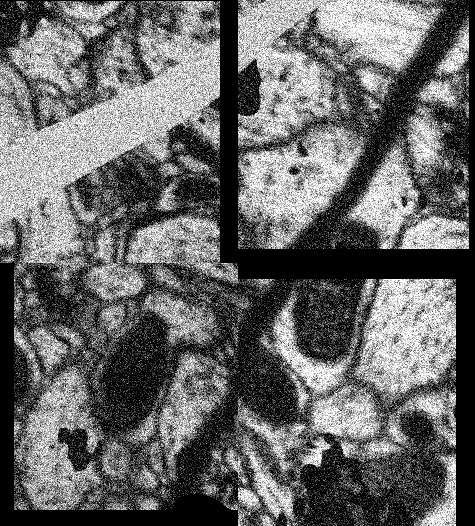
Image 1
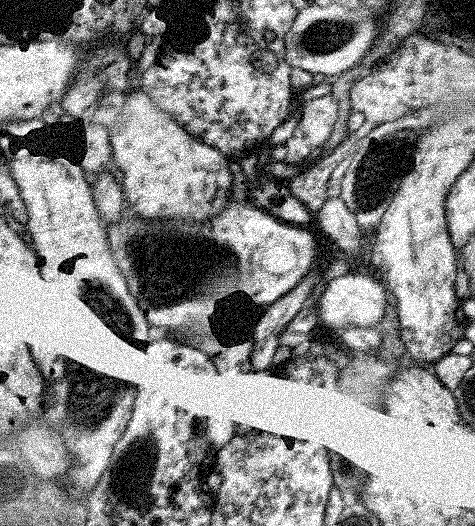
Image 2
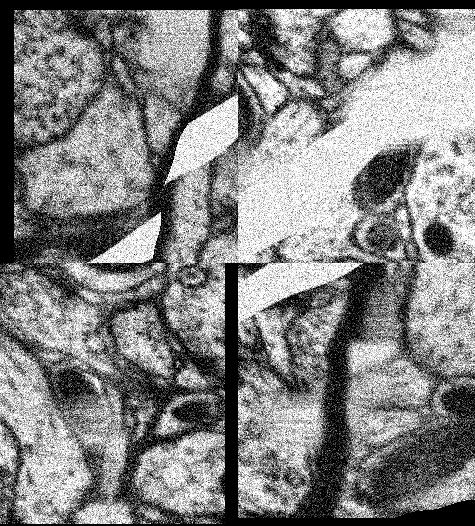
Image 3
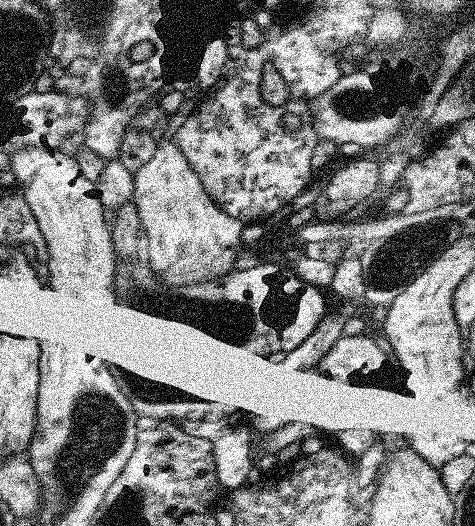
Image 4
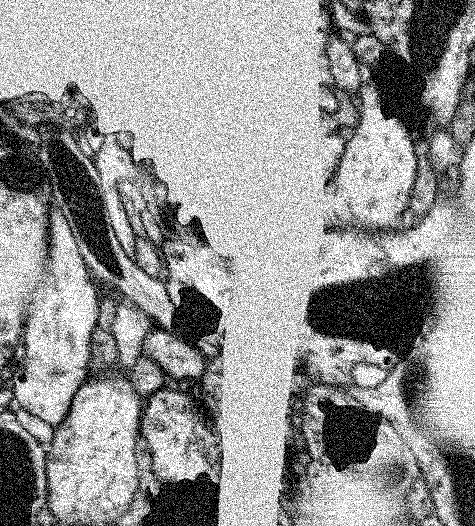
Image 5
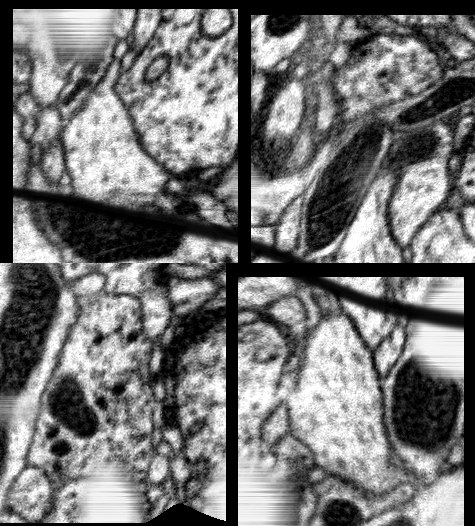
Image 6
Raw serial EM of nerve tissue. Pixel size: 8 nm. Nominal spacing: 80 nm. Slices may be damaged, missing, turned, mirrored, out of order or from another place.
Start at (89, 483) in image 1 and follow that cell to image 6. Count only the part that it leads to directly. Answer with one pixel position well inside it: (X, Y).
(337, 410)

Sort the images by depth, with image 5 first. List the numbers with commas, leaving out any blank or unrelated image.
5, 6, 4, 2, 3, 1

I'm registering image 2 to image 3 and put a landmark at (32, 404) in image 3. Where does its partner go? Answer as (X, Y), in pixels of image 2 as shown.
(427, 169)

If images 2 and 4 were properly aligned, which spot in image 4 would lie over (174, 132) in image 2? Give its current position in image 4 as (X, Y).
(200, 203)

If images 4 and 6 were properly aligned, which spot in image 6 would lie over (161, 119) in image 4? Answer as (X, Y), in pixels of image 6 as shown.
(104, 72)

